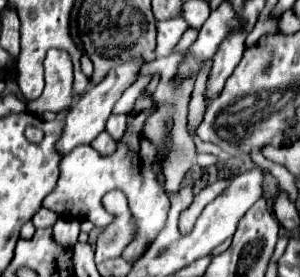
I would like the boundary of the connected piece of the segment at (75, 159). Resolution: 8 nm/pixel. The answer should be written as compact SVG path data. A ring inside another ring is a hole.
M144 89L140 93L140 97L136 99L134 109L128 113L126 133L122 139L118 139L116 151L108 157L102 157L94 149L88 149L88 145L80 145L74 151L70 151L68 155L64 155L62 165L60 165L58 185L42 201L42 207L54 211L60 217L70 215L70 217L90 219L94 225L108 225L112 221L112 215L104 211L102 197L106 195L106 191L112 191L112 189L124 191L124 195L128 199L130 215L132 215L134 227L136 227L134 239L128 243L128 247L120 255L126 261L136 261L138 257L142 257L142 253L146 253L146 249L152 245L154 237L160 233L162 225L166 223L166 215L170 209L170 199L164 193L164 183L160 177L164 175L164 171L162 171L164 161L172 149L172 141L170 141L172 123L166 123L164 141L152 143L150 139L144 137L144 123L154 111L156 111L156 105L152 101L152 95L146 93L146 89Z

